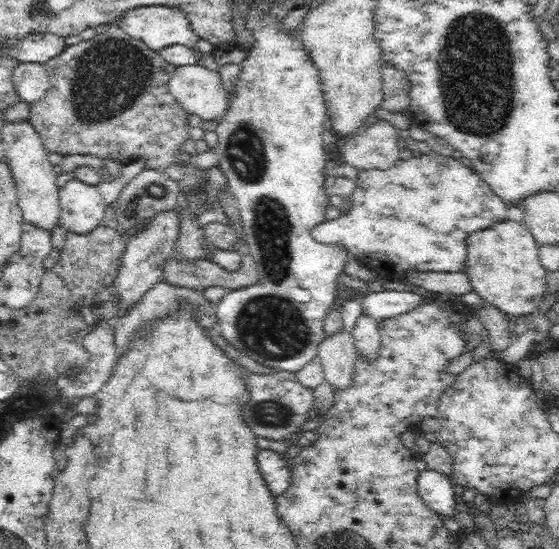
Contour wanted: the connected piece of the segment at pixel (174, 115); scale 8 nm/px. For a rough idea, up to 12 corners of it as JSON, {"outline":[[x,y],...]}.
{"outline":[[117,23],[65,46],[29,121],[48,154],[161,172],[175,66]]}

